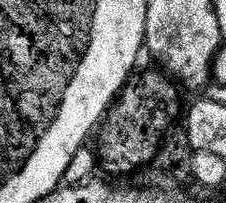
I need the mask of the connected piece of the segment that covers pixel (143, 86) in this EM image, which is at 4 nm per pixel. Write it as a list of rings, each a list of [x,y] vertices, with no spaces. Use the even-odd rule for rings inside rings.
[[[135,71],[114,97],[100,128],[102,137],[96,145],[97,163],[101,170],[103,168],[114,176],[122,176],[125,172],[134,172],[152,163],[159,155],[164,137],[171,131],[175,123],[173,120],[177,116],[179,119],[184,104],[178,101],[179,85],[165,71],[157,71]]]

